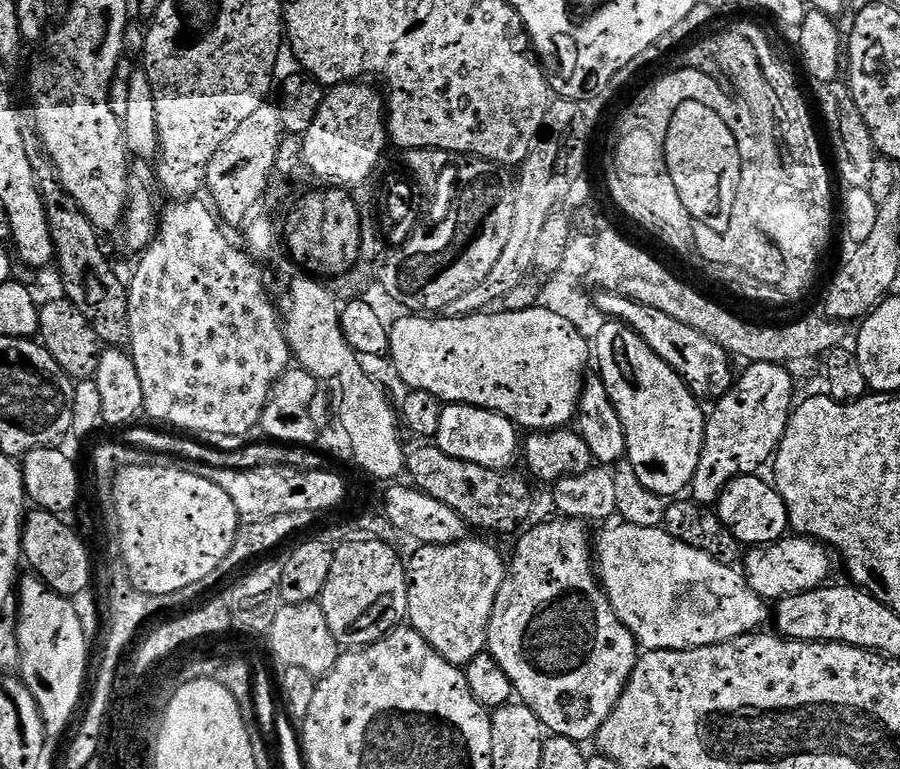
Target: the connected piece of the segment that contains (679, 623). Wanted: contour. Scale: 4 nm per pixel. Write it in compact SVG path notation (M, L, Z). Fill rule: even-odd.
M652 528L652 536L648 536L648 540L644 540L644 548L640 548L640 556L644 556L644 580L640 580L640 600L636 600L636 604L648 604L648 608L644 608L644 616L648 616L648 624L652 624L652 636L656 636L660 644L667 644L670 650L724 644L728 640L755 633L759 629L756 627L767 616L769 619L769 605L733 565L710 558L710 554L701 548L690 546L668 532L660 536L663 529Z

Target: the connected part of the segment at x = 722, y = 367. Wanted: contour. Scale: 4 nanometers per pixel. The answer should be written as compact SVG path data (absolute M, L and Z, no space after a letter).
M597 291L594 296L594 301L598 306L598 310L600 310L609 321L614 322L614 320L621 320L619 322L621 325L627 326L631 328L633 332L639 333L640 337L647 342L647 345L650 346L651 349L654 349L679 376L684 377L684 383L687 384L693 392L697 394L703 394L703 392L705 392L708 396L719 398L723 396L725 392L733 390L734 374L732 376L732 364L728 361L728 359L730 359L730 353L719 341L712 340L711 337L706 334L694 330L682 322L678 322L678 318L670 318L670 314L662 314L662 310L654 310L650 306L642 306L638 302L634 302L630 298L626 298L617 292Z

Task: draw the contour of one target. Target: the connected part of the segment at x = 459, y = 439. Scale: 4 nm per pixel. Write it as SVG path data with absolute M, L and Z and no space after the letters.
M445 403L440 409L440 421L434 435L434 444L450 458L504 470L511 465L508 463L518 456L516 432L518 433L517 425L500 412L492 412L489 408L475 408L473 404Z

